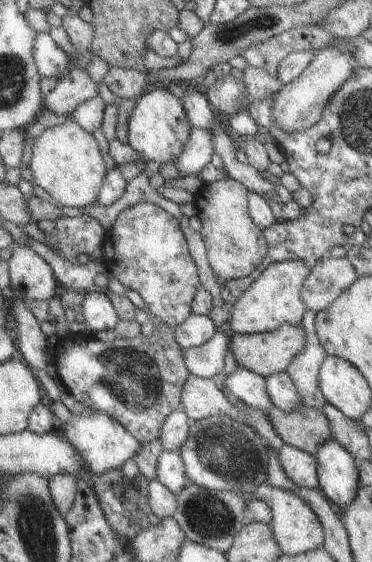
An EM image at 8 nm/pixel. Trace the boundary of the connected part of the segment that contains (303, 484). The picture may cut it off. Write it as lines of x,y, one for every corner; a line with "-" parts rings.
283,444
278,449
278,462
280,468
287,474
295,487
303,489
318,487
314,455

